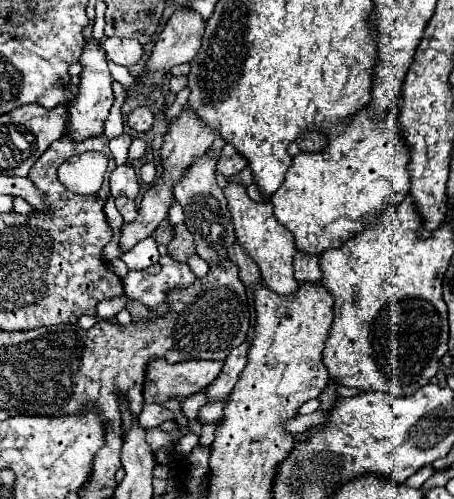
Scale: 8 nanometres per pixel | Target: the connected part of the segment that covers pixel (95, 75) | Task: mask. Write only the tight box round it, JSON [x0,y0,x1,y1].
[64,39,114,141]

